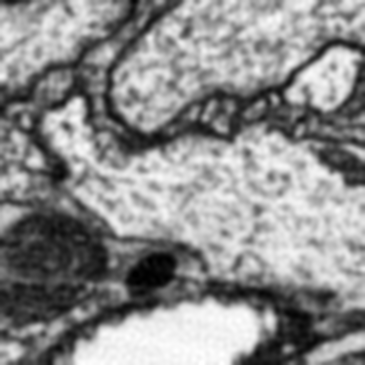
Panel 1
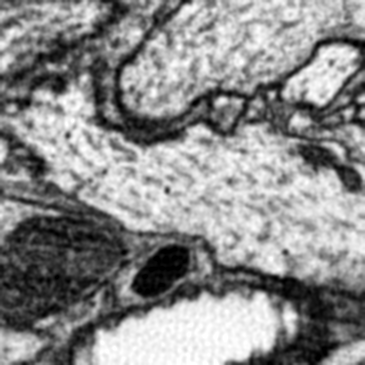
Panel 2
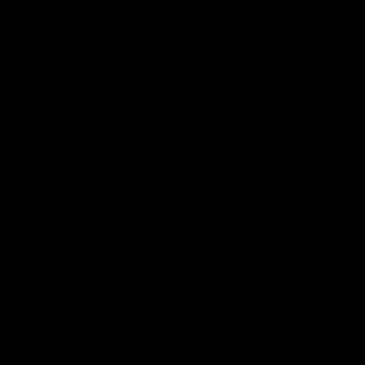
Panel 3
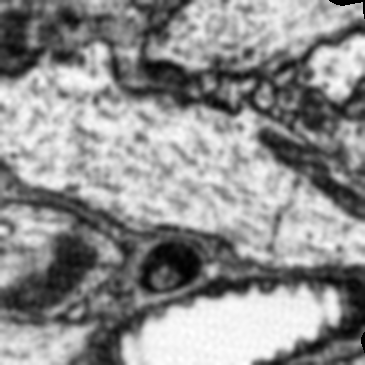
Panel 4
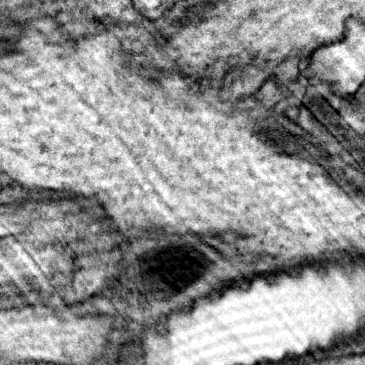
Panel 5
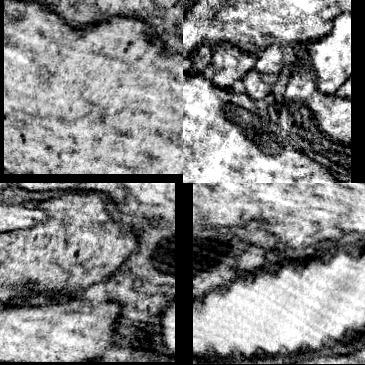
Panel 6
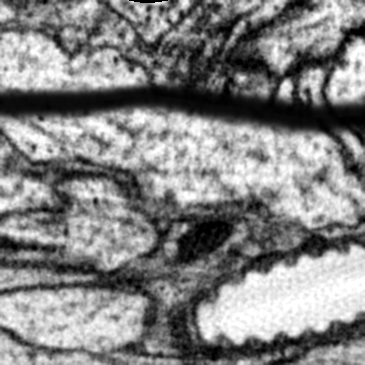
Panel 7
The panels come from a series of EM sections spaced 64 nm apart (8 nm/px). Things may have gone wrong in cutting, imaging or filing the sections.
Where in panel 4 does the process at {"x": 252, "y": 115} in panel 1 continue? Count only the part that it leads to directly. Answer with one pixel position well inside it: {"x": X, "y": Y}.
{"x": 266, "y": 96}

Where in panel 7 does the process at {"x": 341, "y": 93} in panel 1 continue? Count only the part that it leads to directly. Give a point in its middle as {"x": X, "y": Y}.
{"x": 355, "y": 83}

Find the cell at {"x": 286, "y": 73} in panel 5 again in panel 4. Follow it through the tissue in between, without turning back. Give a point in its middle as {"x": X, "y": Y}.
{"x": 281, "y": 79}

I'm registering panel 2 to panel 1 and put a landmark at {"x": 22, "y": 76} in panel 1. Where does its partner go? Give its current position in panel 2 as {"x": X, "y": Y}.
{"x": 20, "y": 74}

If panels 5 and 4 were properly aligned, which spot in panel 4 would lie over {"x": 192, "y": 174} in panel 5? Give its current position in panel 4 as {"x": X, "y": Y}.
{"x": 195, "y": 171}

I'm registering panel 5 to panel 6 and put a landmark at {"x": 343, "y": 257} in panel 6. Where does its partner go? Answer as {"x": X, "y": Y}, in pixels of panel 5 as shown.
{"x": 333, "y": 263}

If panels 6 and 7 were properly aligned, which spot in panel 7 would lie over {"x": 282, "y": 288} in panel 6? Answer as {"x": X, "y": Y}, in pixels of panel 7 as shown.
{"x": 277, "y": 280}

